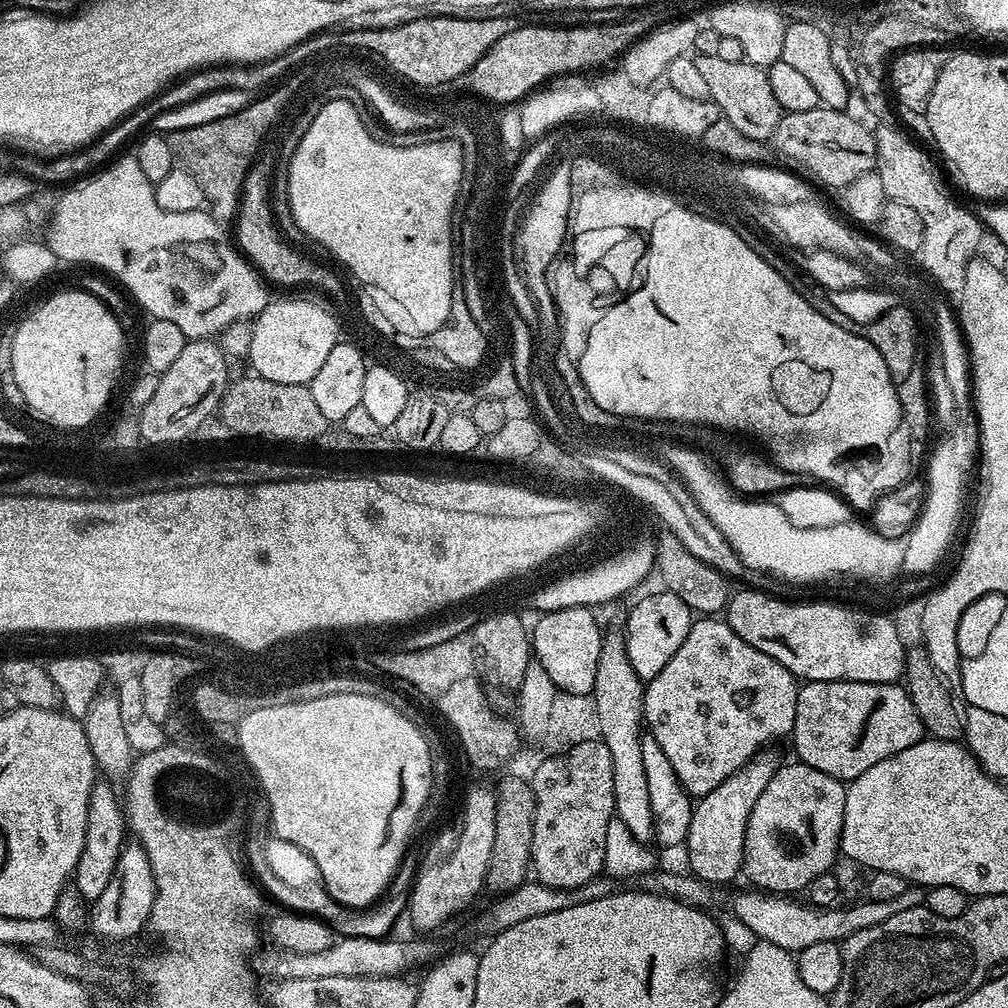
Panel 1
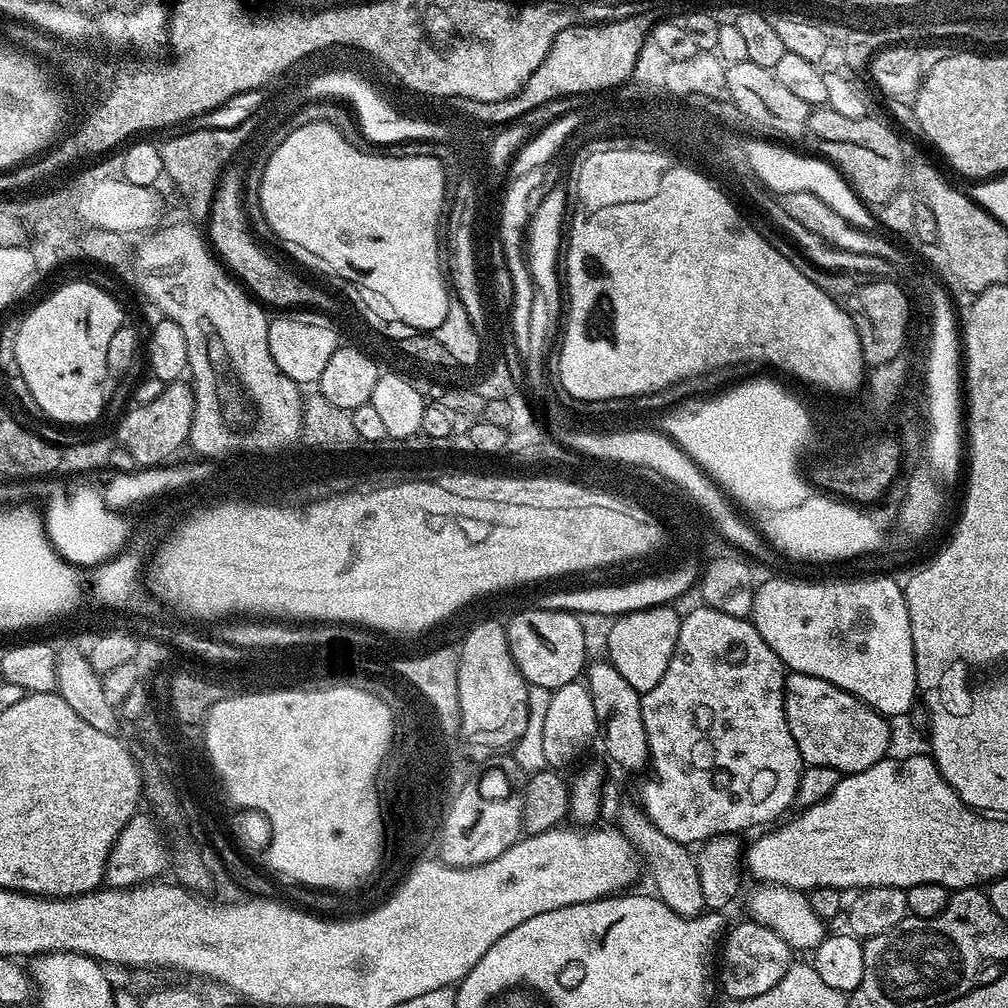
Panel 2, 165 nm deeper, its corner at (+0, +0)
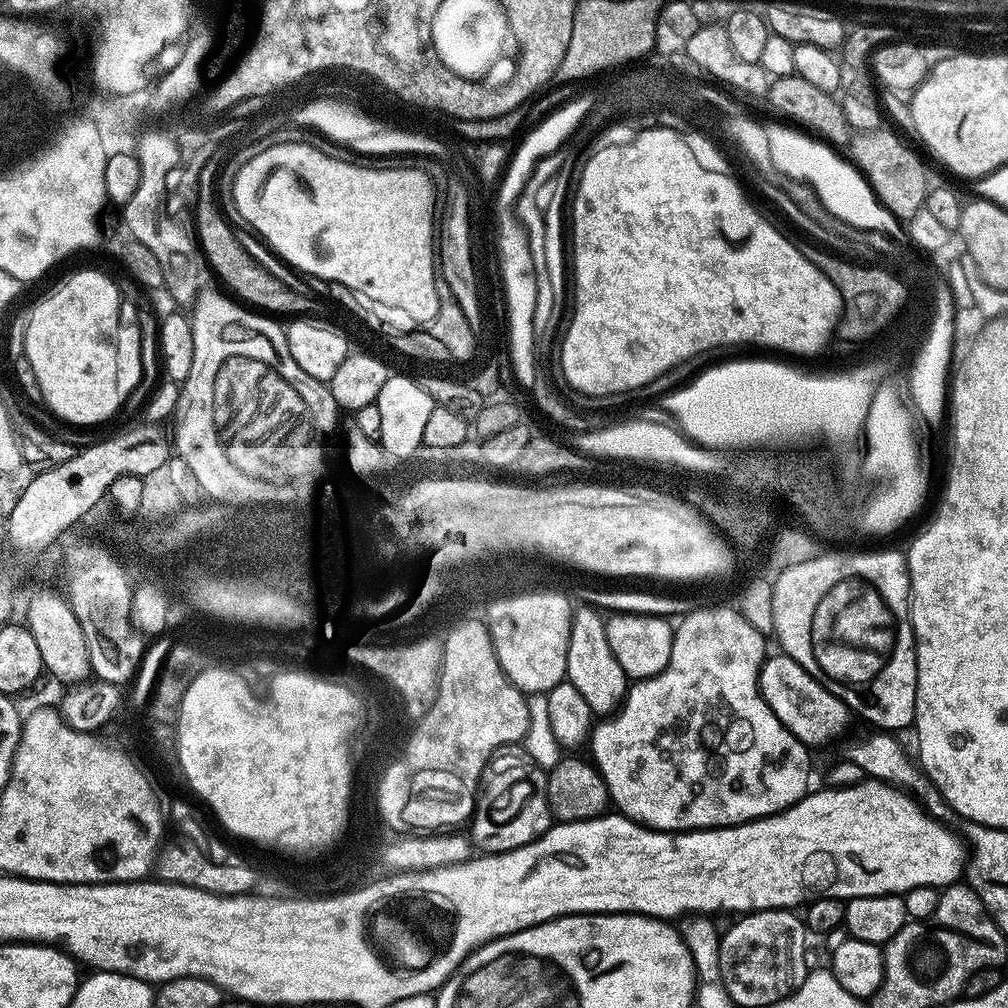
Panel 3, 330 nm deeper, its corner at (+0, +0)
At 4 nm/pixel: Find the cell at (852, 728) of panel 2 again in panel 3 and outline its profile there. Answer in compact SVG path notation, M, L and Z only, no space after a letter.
M769 655L760 667L760 693L762 698L774 710L774 714L794 734L809 746L824 744L827 740L838 735L848 724L850 709L826 686L819 684L814 677L802 670L798 662L794 662L786 655Z

